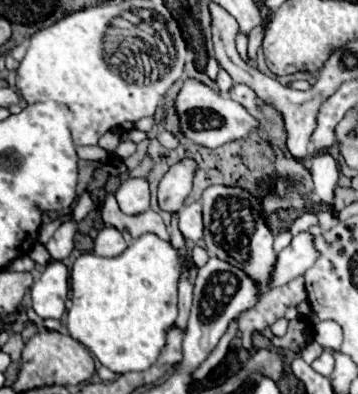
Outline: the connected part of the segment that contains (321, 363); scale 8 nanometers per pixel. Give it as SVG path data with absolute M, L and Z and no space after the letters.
M323 350L323 354L317 360L313 360L313 364L311 364L311 368L323 376L329 376L333 372L333 366L335 366L335 358L329 350Z

